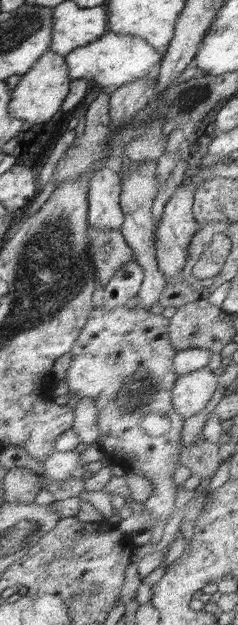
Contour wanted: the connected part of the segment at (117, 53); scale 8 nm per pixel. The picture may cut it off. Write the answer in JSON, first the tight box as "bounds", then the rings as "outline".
{"bounds":[63,31,161,91],"outline":[[[108,31],[95,42],[73,49],[63,57],[66,60],[71,80],[81,78],[93,80],[108,91],[114,91],[128,82],[149,76],[151,68],[161,58],[161,55],[142,38]]]}

